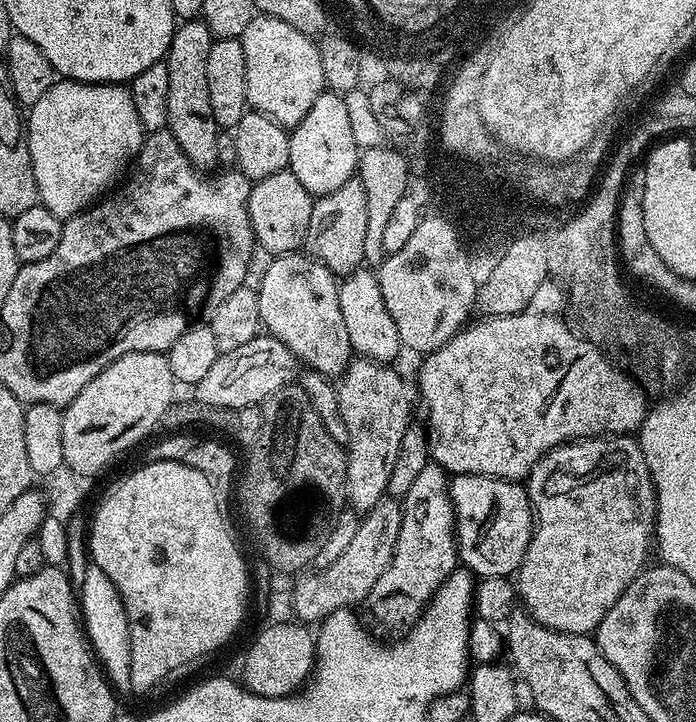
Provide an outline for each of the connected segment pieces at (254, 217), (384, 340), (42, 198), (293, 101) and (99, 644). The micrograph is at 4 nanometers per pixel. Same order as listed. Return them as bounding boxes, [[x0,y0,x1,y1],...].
[[248,170,313,258],[338,270,402,365],[26,79,145,222],[239,15,325,130],[78,565,132,692]]

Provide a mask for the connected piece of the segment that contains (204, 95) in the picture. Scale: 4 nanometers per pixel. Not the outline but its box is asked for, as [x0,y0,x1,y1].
[166,19,221,170]

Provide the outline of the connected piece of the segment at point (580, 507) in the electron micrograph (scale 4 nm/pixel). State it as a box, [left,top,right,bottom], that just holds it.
[514,434,656,636]

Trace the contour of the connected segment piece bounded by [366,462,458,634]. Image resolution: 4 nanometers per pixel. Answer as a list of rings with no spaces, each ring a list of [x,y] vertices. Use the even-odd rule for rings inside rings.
[[[429,462],[402,498],[402,530],[398,530],[394,558],[382,578],[374,582],[366,601],[369,614],[388,632],[407,633],[423,616],[450,573],[457,571],[456,515],[448,493],[449,483],[449,473],[442,465]]]

